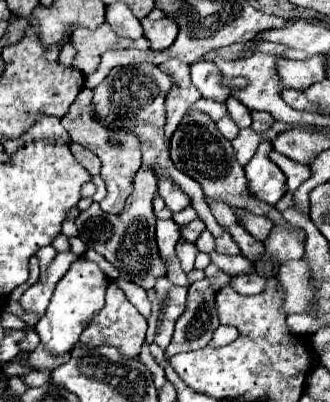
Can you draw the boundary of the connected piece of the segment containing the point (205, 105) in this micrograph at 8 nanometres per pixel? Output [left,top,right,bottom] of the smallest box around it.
[192,99,228,121]

